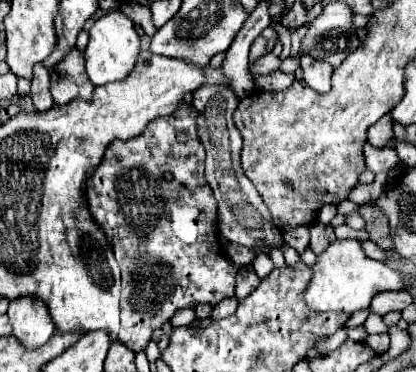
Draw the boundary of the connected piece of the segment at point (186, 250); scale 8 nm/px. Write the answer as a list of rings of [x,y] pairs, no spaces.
[[[182,103],[182,109],[176,109],[172,117],[158,117],[158,121],[150,121],[138,137],[110,143],[100,167],[86,183],[90,215],[106,233],[122,271],[122,315],[118,341],[134,353],[142,351],[150,341],[152,331],[170,321],[178,309],[194,307],[198,303],[216,305],[224,297],[234,295],[234,283],[240,269],[230,263],[218,241],[218,205],[208,181],[204,179],[204,147],[198,139],[194,117],[194,109],[188,103]]]

